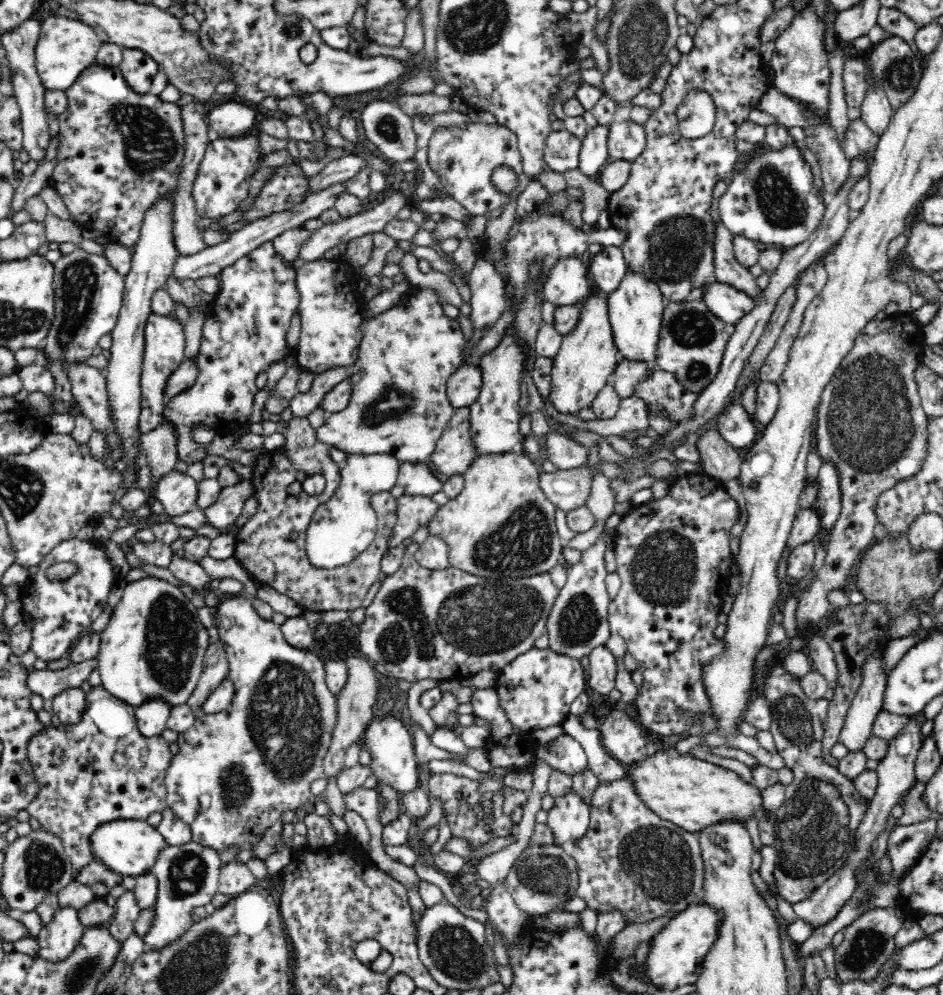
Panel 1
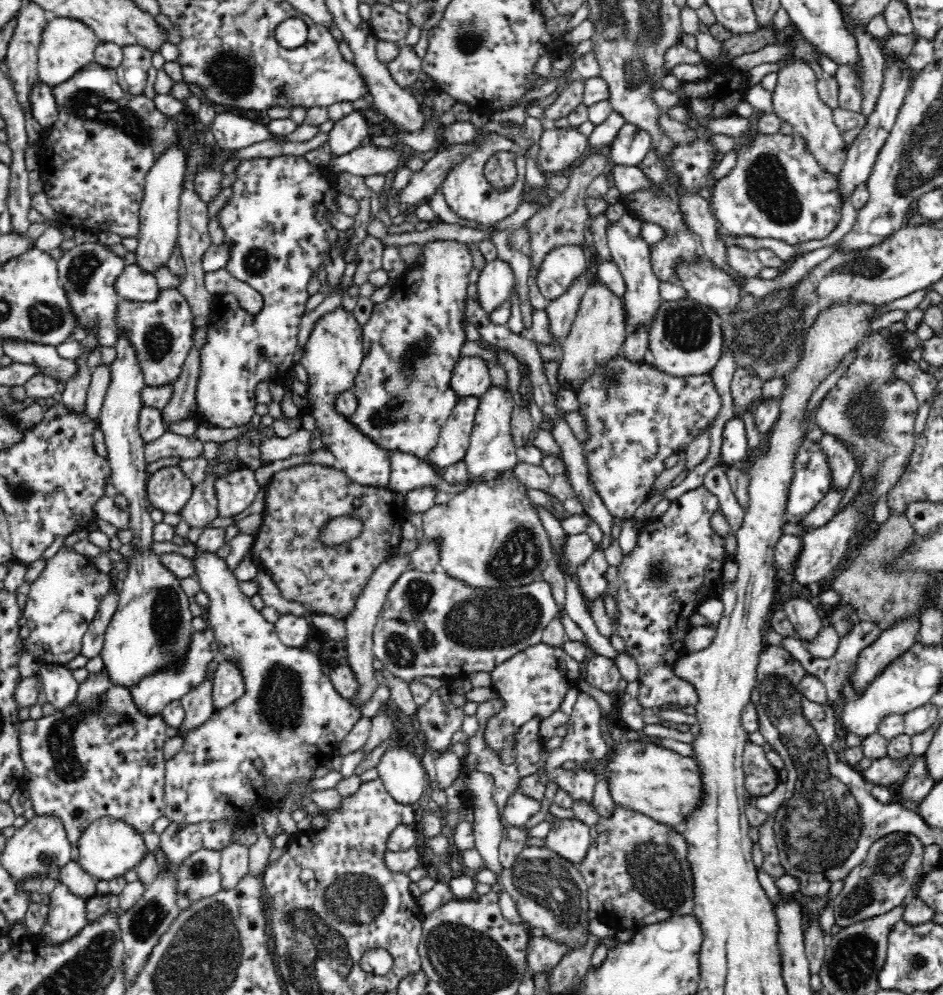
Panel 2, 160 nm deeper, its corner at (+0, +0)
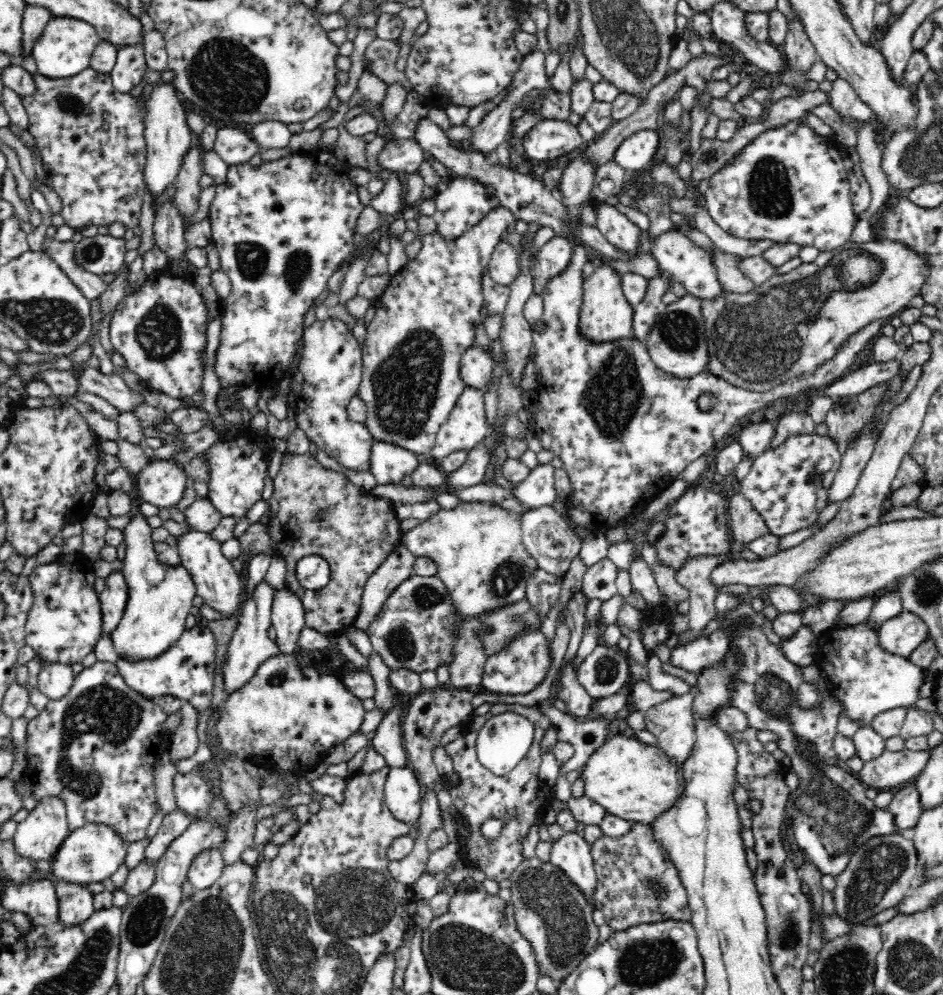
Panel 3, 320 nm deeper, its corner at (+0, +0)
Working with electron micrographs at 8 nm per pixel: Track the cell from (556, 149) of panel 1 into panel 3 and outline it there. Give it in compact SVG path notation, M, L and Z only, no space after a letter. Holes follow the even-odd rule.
M555 118L541 119L522 139L522 152L530 160L551 160L562 154L576 154L576 149L582 146L585 140L579 134L577 126L570 121L556 120Z

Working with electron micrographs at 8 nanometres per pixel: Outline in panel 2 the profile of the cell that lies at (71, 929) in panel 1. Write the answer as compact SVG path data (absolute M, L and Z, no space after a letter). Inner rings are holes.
M57 882L49 896L49 913L39 937L48 944L57 944L80 930L87 929L86 898L74 894L64 883Z

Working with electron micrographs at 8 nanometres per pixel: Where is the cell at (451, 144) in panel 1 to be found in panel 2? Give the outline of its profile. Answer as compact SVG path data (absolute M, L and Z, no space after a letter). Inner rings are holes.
M490 133L488 140L477 151L464 157L460 164L449 170L440 192L444 195L450 210L456 213L459 218L474 221L482 227L490 227L518 210L523 198L521 191L525 188L526 182L526 150L520 147L518 143L512 142L500 134ZM497 152L510 152L516 155L514 158L516 178L510 187L504 189L496 189L484 174L486 163Z

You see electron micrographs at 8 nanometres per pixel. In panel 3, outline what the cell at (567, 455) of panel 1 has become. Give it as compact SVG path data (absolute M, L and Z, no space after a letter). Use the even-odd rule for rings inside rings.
M548 463L538 464L522 482L510 488L510 493L524 507L524 512L551 505L557 497L554 490L554 468Z

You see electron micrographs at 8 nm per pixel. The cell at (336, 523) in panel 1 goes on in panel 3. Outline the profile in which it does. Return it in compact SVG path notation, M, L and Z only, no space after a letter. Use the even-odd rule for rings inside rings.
M339 319L314 321L303 333L303 346L297 364L302 389L297 393L296 422L307 439L320 451L335 458L346 468L368 470L370 446L374 439L369 430L349 419L347 404L359 391L362 378L362 353L352 328Z

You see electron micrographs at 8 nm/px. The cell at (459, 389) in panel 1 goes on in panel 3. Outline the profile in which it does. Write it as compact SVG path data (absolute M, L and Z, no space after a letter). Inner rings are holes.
M472 344L462 355L460 374L467 387L484 389L492 372L494 372L494 359L490 350Z

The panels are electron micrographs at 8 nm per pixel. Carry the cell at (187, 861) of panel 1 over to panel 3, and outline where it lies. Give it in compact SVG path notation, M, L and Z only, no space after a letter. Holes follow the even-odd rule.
M208 848L202 850L192 860L187 874L188 880L195 889L210 888L222 874L225 862L221 849Z

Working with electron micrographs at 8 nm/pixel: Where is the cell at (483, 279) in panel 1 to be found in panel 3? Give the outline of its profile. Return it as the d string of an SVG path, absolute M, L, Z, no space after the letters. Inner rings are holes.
M506 239L500 240L489 260L489 277L498 285L509 286L518 276L518 251Z

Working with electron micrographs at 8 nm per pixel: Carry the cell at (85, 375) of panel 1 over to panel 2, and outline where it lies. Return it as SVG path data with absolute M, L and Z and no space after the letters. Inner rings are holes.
M2 339L3 351L14 363L39 366L46 375L66 381L76 374L76 363L58 357L56 346L36 344L27 340Z

